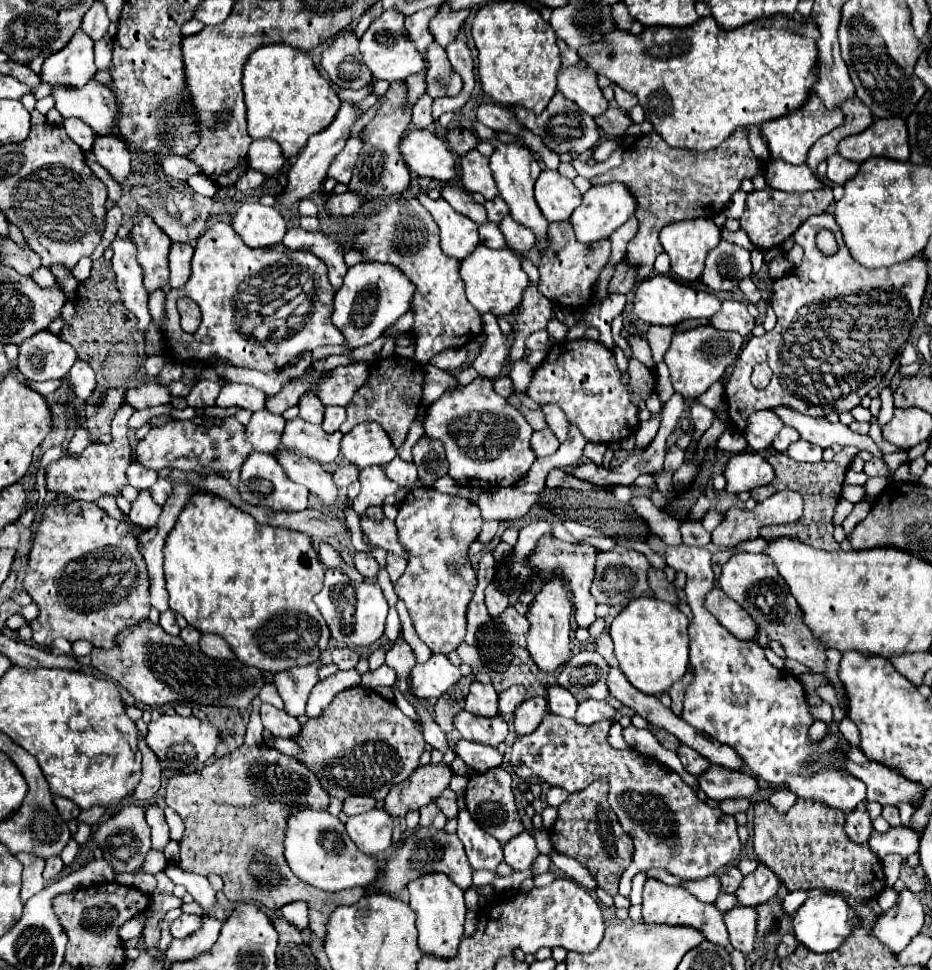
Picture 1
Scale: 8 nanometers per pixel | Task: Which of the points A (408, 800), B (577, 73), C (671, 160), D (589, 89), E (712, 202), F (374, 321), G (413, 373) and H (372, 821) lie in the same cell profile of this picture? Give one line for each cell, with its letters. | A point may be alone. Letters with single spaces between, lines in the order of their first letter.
A
B D
C E
F
G
H

